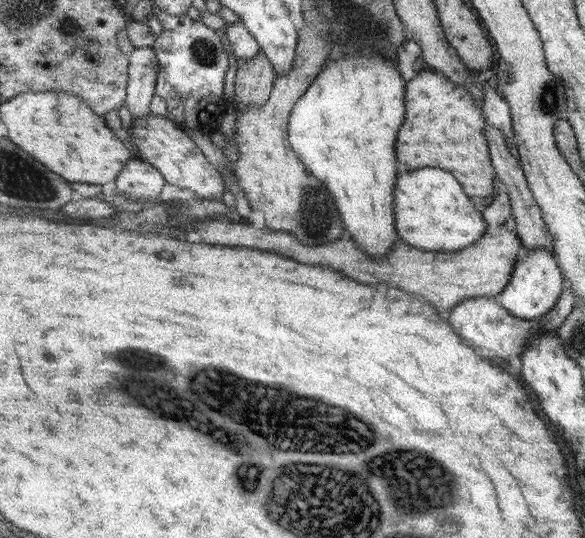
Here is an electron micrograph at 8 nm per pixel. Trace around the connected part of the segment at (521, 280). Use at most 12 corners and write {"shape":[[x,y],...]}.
{"shape":[[525,250],[501,306],[527,320],[558,303],[566,277],[555,252]]}

